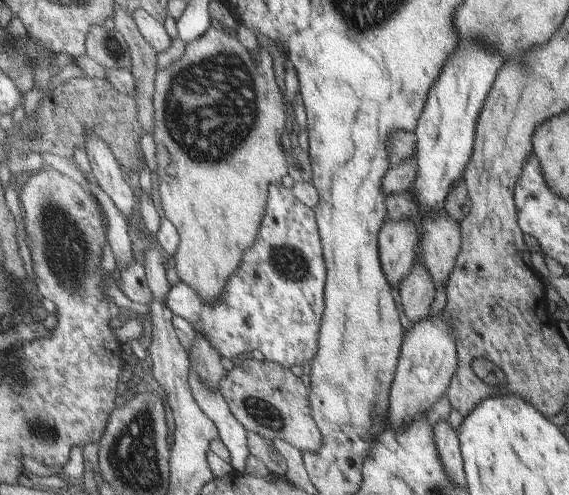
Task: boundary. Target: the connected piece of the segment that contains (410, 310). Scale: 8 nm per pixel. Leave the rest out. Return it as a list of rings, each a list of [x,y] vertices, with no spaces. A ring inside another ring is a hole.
[[[414,260],[410,274],[399,284],[399,294],[401,310],[412,325],[427,317],[435,288],[421,260]]]

